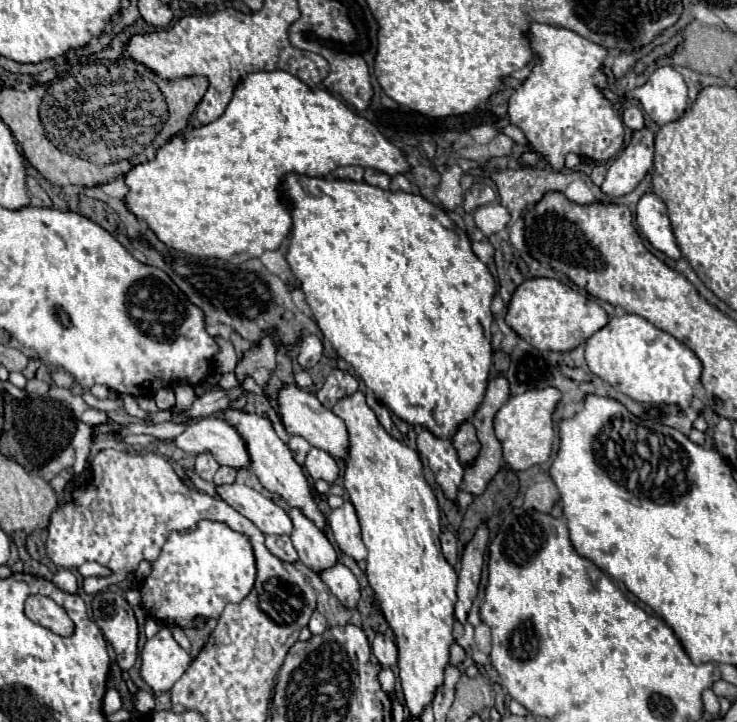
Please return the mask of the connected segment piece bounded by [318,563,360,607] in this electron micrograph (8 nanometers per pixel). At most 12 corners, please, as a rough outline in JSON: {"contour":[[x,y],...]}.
{"contour":[[342,563],[318,573],[328,589],[346,605],[356,607],[360,585]]}

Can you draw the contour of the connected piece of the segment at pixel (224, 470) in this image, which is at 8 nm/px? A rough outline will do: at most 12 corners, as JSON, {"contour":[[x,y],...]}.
{"contour":[[220,467],[214,475],[214,485],[234,483],[238,469]]}

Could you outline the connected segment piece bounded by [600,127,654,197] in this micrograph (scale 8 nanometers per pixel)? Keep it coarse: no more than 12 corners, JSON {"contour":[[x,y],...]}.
{"contour":[[642,127],[608,167],[600,189],[622,197],[652,167],[654,131]]}

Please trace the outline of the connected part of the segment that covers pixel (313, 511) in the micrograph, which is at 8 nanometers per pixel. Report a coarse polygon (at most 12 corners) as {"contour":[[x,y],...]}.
{"contour":[[222,411],[244,439],[250,469],[288,507],[320,529],[324,517],[304,469],[272,423],[256,413]]}

